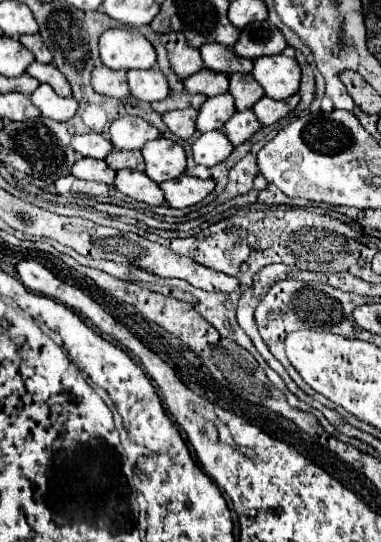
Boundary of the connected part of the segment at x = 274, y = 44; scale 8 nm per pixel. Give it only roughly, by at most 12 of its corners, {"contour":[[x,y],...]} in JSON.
{"contour":[[271,22],[241,30],[235,54],[257,60],[285,50],[287,42]]}

